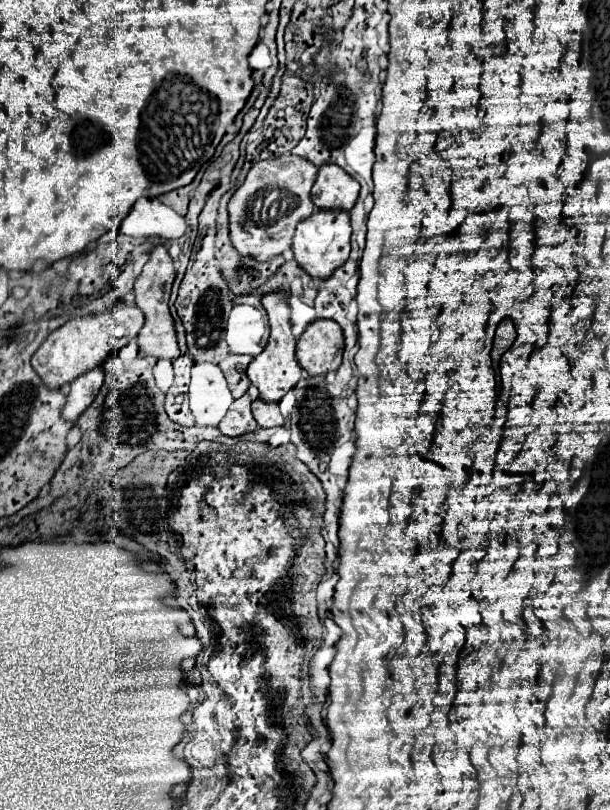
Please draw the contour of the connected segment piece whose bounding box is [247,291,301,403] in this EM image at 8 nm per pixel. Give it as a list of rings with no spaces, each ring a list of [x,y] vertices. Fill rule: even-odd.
[[[283,291],[277,293],[269,293],[263,297],[263,307],[269,313],[269,323],[271,323],[271,337],[269,343],[265,347],[265,351],[255,357],[247,369],[247,377],[251,381],[251,385],[255,385],[259,389],[259,399],[265,403],[277,403],[281,401],[281,397],[293,389],[299,379],[301,379],[301,367],[295,359],[295,339],[291,335],[291,323],[289,323],[289,315],[291,315],[291,307],[289,307],[289,295]]]

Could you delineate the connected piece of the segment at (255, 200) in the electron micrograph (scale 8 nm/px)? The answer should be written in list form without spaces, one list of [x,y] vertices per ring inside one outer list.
[[[291,153],[257,161],[249,169],[243,185],[229,201],[229,235],[239,255],[263,263],[291,249],[297,223],[315,211],[315,205],[311,203],[311,187],[317,171],[319,169],[311,161]]]

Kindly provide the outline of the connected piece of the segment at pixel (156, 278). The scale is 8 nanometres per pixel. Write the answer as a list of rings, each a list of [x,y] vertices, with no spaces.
[[[159,245],[159,247],[155,247],[151,251],[149,261],[145,263],[143,273],[139,275],[139,279],[135,281],[135,287],[133,287],[135,303],[145,315],[145,325],[137,335],[137,345],[145,355],[155,357],[155,359],[167,359],[167,361],[175,361],[179,357],[179,347],[177,347],[177,339],[175,339],[175,327],[173,327],[173,319],[171,319],[171,313],[169,313],[169,307],[167,307],[173,279],[175,279],[173,261],[171,261],[169,253],[165,251],[165,247]]]

